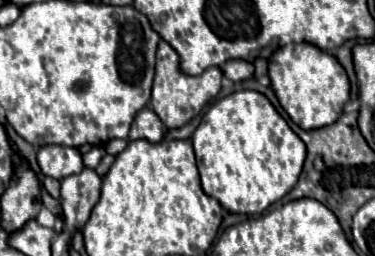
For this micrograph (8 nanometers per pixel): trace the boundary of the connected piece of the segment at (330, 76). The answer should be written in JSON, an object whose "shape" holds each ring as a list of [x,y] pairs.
{"shape":[[[312,43],[280,47],[270,57],[268,75],[280,105],[302,129],[318,129],[334,123],[342,113],[344,103],[348,101],[350,81],[344,67],[334,55],[318,49]]]}

